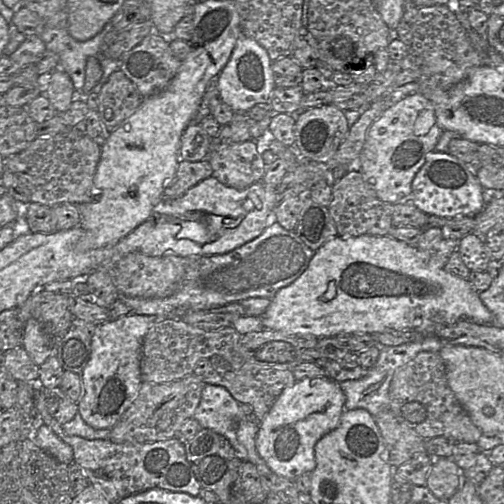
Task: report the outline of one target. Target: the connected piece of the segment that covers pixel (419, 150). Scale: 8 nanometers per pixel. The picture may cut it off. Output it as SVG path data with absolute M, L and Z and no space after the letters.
M420 92L408 94L372 123L357 168L382 201L390 204L409 201L413 178L425 163L426 155L435 150L442 133L432 102Z

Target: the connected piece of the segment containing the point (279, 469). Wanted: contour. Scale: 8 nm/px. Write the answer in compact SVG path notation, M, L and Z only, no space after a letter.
M326 377L304 378L282 390L260 422L256 450L277 475L294 480L316 467L315 444L338 427L345 411L345 395L339 383Z

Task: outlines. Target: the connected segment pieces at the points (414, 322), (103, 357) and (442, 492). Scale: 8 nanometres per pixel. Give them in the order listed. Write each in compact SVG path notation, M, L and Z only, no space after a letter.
M388 235L335 237L327 240L311 258L306 270L291 284L281 288L261 316L265 329L288 336L335 337L340 333L373 334L387 330L434 334L435 325L452 325L460 320L491 324L492 314L467 279L436 266L430 254Z
M131 313L96 325L91 356L81 375L82 395L77 402L78 412L88 425L95 429L111 429L134 401L142 383L142 345L153 324L154 315Z
M434 458L426 486L435 497L448 501L458 491L463 479L463 469L449 458Z

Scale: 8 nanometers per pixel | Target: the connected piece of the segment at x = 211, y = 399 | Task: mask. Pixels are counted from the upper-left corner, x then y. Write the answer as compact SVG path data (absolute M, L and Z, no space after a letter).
M206 384L193 419L196 419L203 429L210 429L227 438L239 457L248 461L247 451L239 443L236 434L238 423L247 419L239 405L226 388Z

